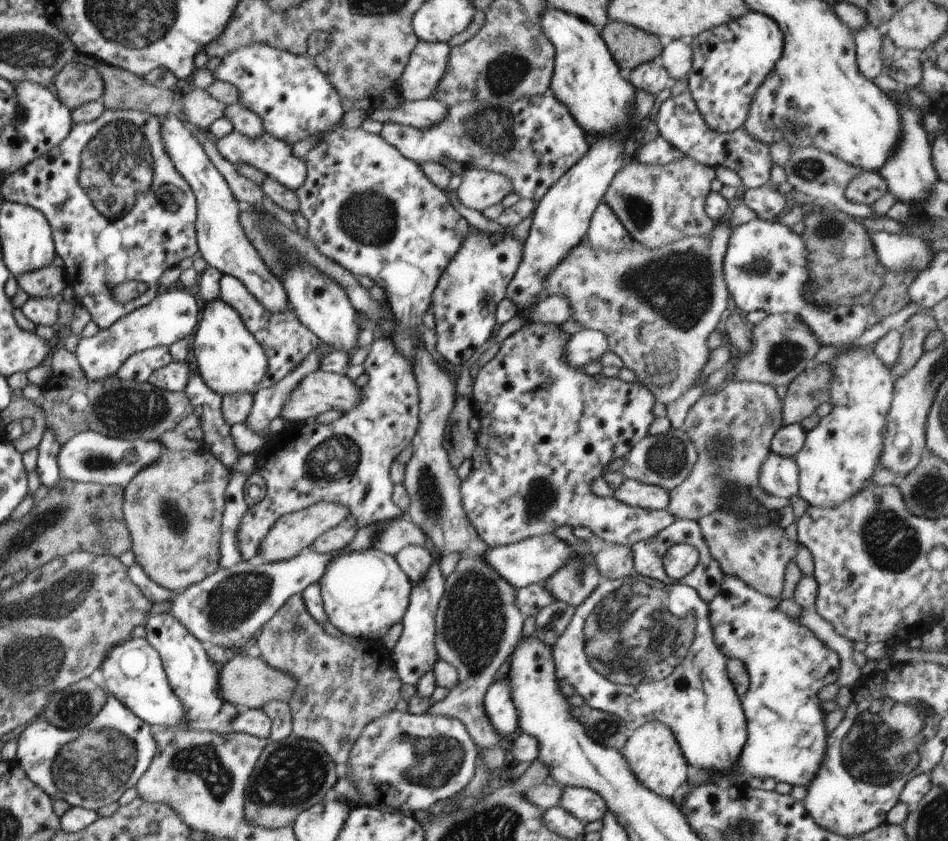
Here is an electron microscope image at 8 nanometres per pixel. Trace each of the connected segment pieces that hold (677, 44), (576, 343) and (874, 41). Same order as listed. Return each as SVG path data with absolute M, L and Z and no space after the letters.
M672 39L667 46L663 47L658 60L669 73L672 82L682 80L689 75L693 61L693 48L691 44L686 44L681 39Z
M586 329L570 337L566 345L566 359L571 367L584 368L589 362L600 359L608 350L606 335L596 329Z
M869 24L864 25L854 34L858 68L870 80L883 74L884 60L880 55L882 52L881 34L882 30Z

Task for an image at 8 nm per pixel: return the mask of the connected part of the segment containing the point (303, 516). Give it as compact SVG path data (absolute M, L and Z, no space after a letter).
M318 501L301 511L282 515L262 539L259 559L268 563L291 559L310 548L318 536L338 526L349 514L349 508L342 503Z

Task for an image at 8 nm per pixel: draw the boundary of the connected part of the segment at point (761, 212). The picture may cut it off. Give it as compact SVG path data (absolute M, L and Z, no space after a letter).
M772 182L747 190L744 195L746 206L754 210L758 219L771 220L785 210L787 194L779 191Z

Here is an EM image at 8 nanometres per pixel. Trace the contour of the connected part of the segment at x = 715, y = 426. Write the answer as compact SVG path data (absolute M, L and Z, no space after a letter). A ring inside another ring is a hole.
M738 381L726 384L724 388L722 387L722 390L718 390L715 394L705 392L698 398L698 401L688 411L683 429L692 439L699 455L690 476L683 483L669 491L669 505L666 510L676 521L682 519L697 521L700 517L722 508L723 498L728 493L741 491L742 489L750 491L751 495L757 498L763 504L763 508L772 515L776 515L783 506L790 505L788 499L766 494L758 484L760 467L766 455L771 451L771 440L774 438L776 431L782 426L782 408L783 402L777 395L775 387L757 382ZM716 441L724 441L727 448L720 451L715 444Z

